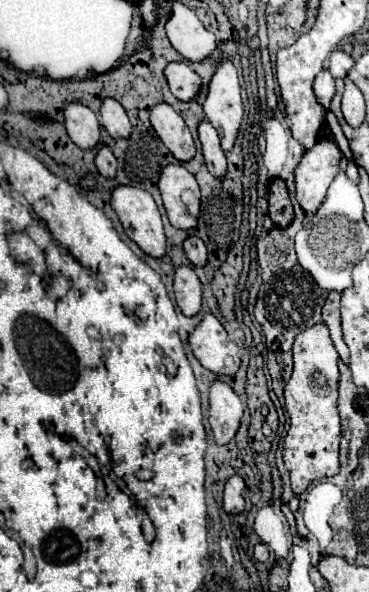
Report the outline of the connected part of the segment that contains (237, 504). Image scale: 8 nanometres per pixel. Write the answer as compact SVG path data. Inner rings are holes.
M240 476L228 478L224 486L224 510L228 514L240 514L244 510L244 480Z

